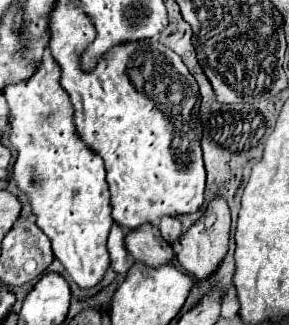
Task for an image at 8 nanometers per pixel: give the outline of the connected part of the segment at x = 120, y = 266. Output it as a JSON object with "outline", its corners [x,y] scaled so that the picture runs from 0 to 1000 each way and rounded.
{"outline":[[[394,689],[381,702],[381,726],[374,726],[374,775],[388,794],[388,825],[401,831],[401,843],[436,849],[450,812],[436,806],[436,763],[429,763],[429,708]]]}

